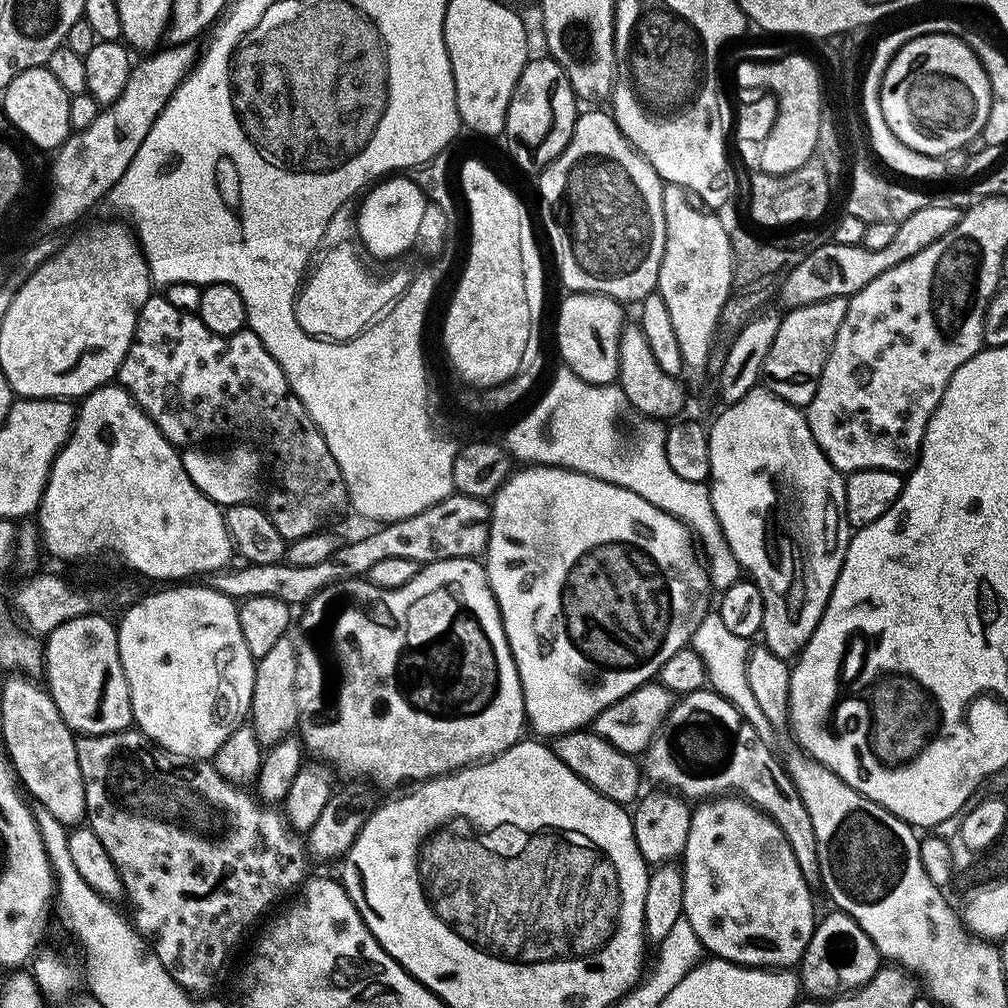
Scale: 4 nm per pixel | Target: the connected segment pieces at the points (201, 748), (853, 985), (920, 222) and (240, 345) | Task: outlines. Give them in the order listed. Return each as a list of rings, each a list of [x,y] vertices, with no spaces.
[[[184,582],[179,586],[164,586],[161,592],[152,592],[149,596],[141,595],[135,602],[123,609],[124,617],[118,620],[118,658],[122,658],[122,670],[126,674],[126,682],[130,686],[130,702],[135,727],[143,732],[153,745],[156,744],[165,753],[173,756],[185,756],[187,760],[208,760],[215,757],[218,746],[230,738],[230,734],[238,727],[238,722],[249,715],[252,710],[254,694],[254,678],[256,677],[257,657],[250,654],[246,647],[246,638],[242,638],[242,626],[238,626],[238,604],[226,594],[218,594],[218,590],[207,586],[195,588],[195,583]]]
[[[831,911],[825,916],[823,913],[798,965],[801,989],[817,1000],[827,1000],[856,991],[870,982],[870,978],[874,978],[882,966],[880,951],[874,942],[870,942],[870,938],[866,938],[866,930],[862,930],[862,926],[858,926],[858,922],[854,922],[854,918],[845,912]]]
[[[933,202],[900,222],[893,240],[882,250],[870,250],[863,244],[854,246],[842,246],[835,242],[820,244],[813,252],[805,251],[801,260],[794,266],[794,270],[790,270],[790,274],[779,289],[779,299],[784,299],[788,303],[787,307],[793,309],[801,308],[803,304],[829,300],[835,296],[851,298],[858,290],[862,290],[862,286],[870,286],[870,282],[874,282],[878,274],[886,274],[886,270],[898,266],[898,262],[914,258],[918,250],[926,250],[930,242],[938,242],[942,234],[950,234],[950,230],[958,226],[961,215],[961,209],[951,202],[945,204]]]
[[[153,294],[148,297],[147,302],[140,311],[132,345],[120,367],[118,383],[121,388],[125,388],[131,396],[135,397],[139,407],[155,421],[156,425],[162,430],[164,437],[172,444],[177,446],[204,446],[209,443],[208,439],[224,440],[227,436],[233,436],[236,439],[233,441],[236,442],[255,442],[257,445],[265,444],[272,451],[273,458],[276,459],[276,492],[269,494],[266,508],[272,517],[274,526],[278,526],[278,534],[282,534],[285,541],[291,542],[316,534],[327,525],[324,523],[331,516],[338,515],[349,503],[350,497],[348,495],[348,487],[344,481],[344,475],[334,458],[334,454],[330,454],[330,446],[326,446],[326,438],[320,433],[318,426],[310,418],[306,406],[293,394],[292,387],[282,370],[282,366],[278,366],[278,362],[270,354],[270,350],[266,350],[262,338],[258,338],[258,334],[254,334],[250,330],[239,332],[233,336],[214,334],[214,330],[209,330],[202,323],[197,313],[184,312],[177,306],[172,306],[164,294]]]

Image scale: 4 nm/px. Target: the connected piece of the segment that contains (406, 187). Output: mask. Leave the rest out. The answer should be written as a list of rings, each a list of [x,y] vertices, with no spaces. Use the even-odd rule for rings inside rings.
[[[394,174],[377,181],[364,195],[363,202],[356,212],[357,239],[369,254],[388,260],[396,258],[414,248],[421,217],[429,201],[420,186],[409,175]]]

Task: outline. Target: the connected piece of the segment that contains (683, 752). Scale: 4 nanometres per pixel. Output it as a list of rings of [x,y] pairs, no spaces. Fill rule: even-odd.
[[[701,690],[689,692],[681,695],[673,703],[668,711],[668,718],[660,728],[660,733],[649,742],[648,747],[642,753],[642,772],[653,780],[653,785],[664,790],[675,790],[679,795],[692,802],[707,802],[713,798],[735,794],[748,803],[755,806],[759,812],[764,812],[777,824],[786,838],[790,842],[790,850],[794,850],[798,866],[806,878],[806,882],[812,886],[819,881],[820,863],[816,857],[816,839],[814,838],[814,822],[810,822],[810,813],[806,810],[806,802],[798,794],[798,790],[792,779],[788,777],[788,769],[784,767],[781,757],[775,756],[773,749],[758,738],[755,729],[745,722],[738,723],[736,733],[732,736],[729,744],[724,744],[720,748],[720,757],[712,764],[712,744],[702,737],[696,736],[693,740],[688,740],[683,744],[680,741],[680,720],[736,720],[738,716],[736,708],[719,693],[713,690]]]

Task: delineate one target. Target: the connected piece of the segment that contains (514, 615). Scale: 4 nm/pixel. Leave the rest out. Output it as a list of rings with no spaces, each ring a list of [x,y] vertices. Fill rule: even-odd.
[[[524,466],[520,469],[521,472],[513,471],[491,497],[492,525],[488,539],[486,567],[488,581],[500,607],[500,617],[518,670],[527,723],[531,731],[533,728],[537,732],[533,732],[537,737],[555,738],[564,736],[568,732],[579,732],[585,726],[591,725],[598,713],[606,710],[606,706],[618,702],[618,698],[626,698],[626,694],[638,690],[638,686],[659,677],[662,666],[666,666],[667,660],[672,655],[678,654],[678,650],[689,647],[696,627],[710,608],[708,606],[709,572],[702,563],[697,549],[692,549],[694,536],[687,525],[677,517],[659,509],[658,506],[651,505],[644,497],[639,497],[638,494],[622,486],[612,485],[608,481],[600,481],[598,478],[562,467]]]

